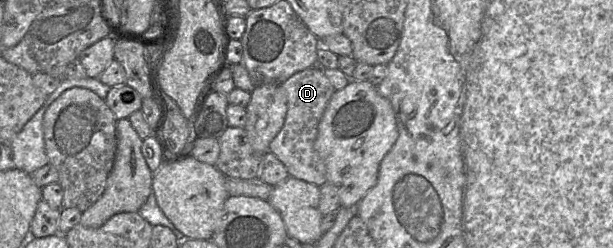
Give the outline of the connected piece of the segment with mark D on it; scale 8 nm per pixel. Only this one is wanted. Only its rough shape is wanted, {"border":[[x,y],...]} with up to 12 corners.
{"border":[[319,65],[282,85],[287,113],[268,150],[289,177],[328,180],[315,150],[335,89]]}

